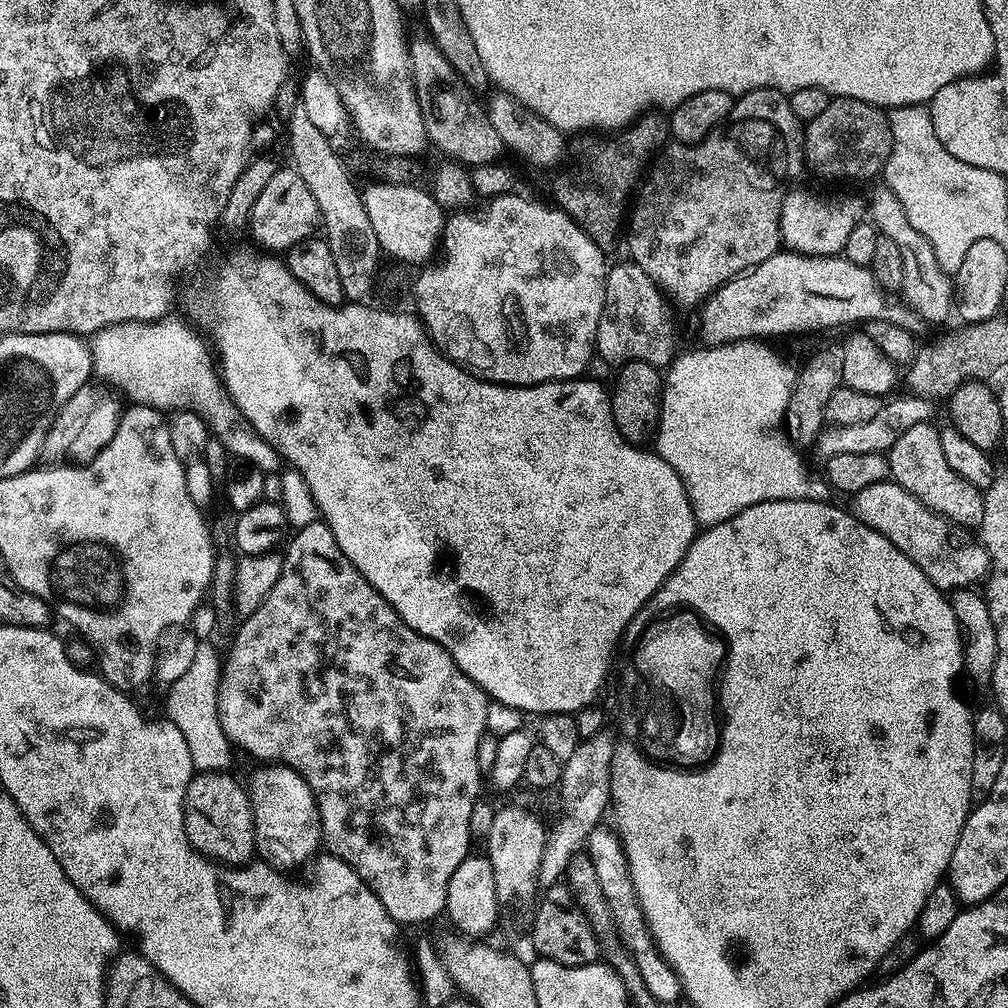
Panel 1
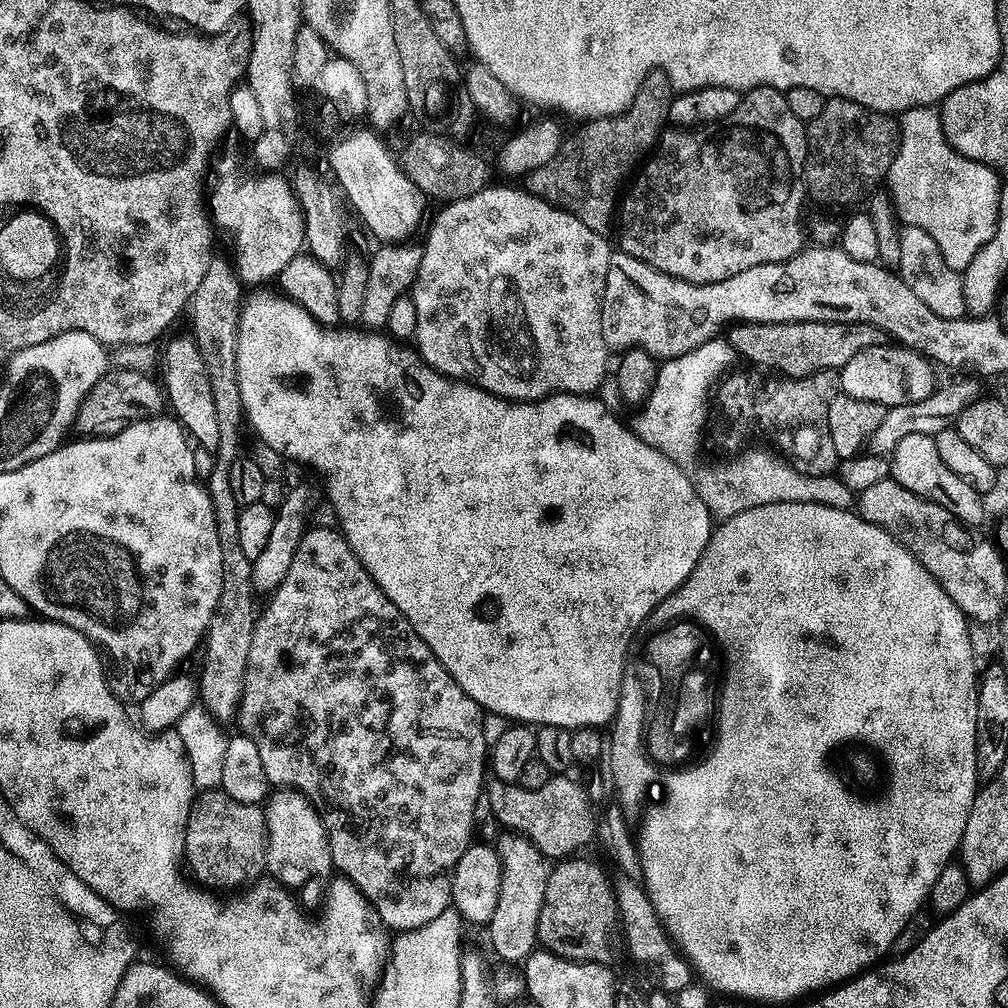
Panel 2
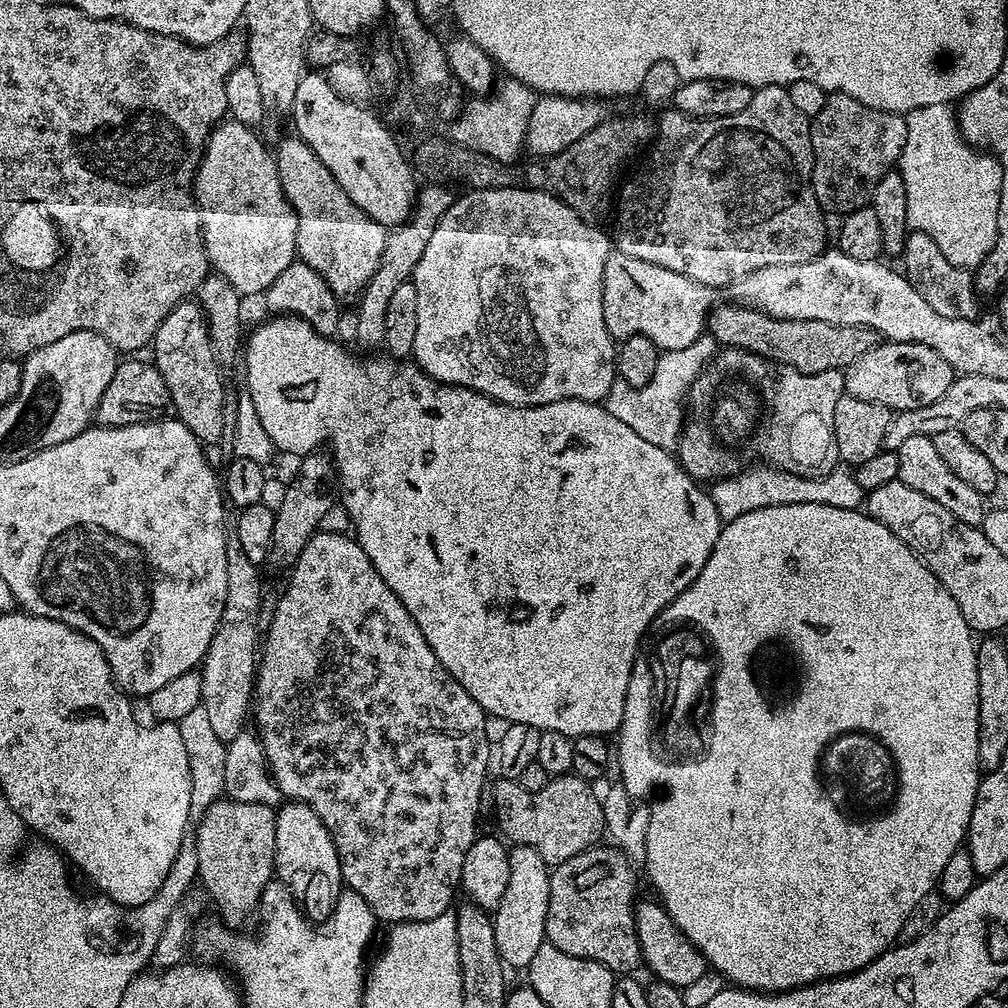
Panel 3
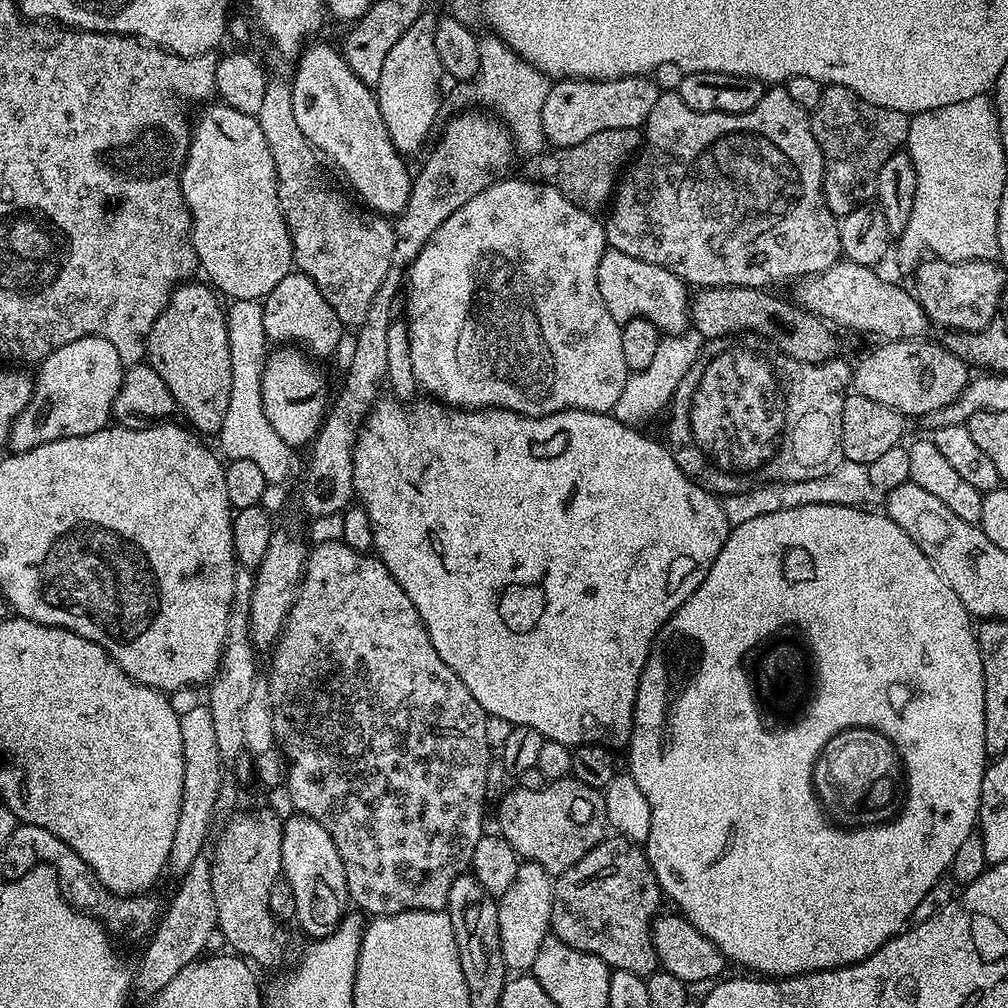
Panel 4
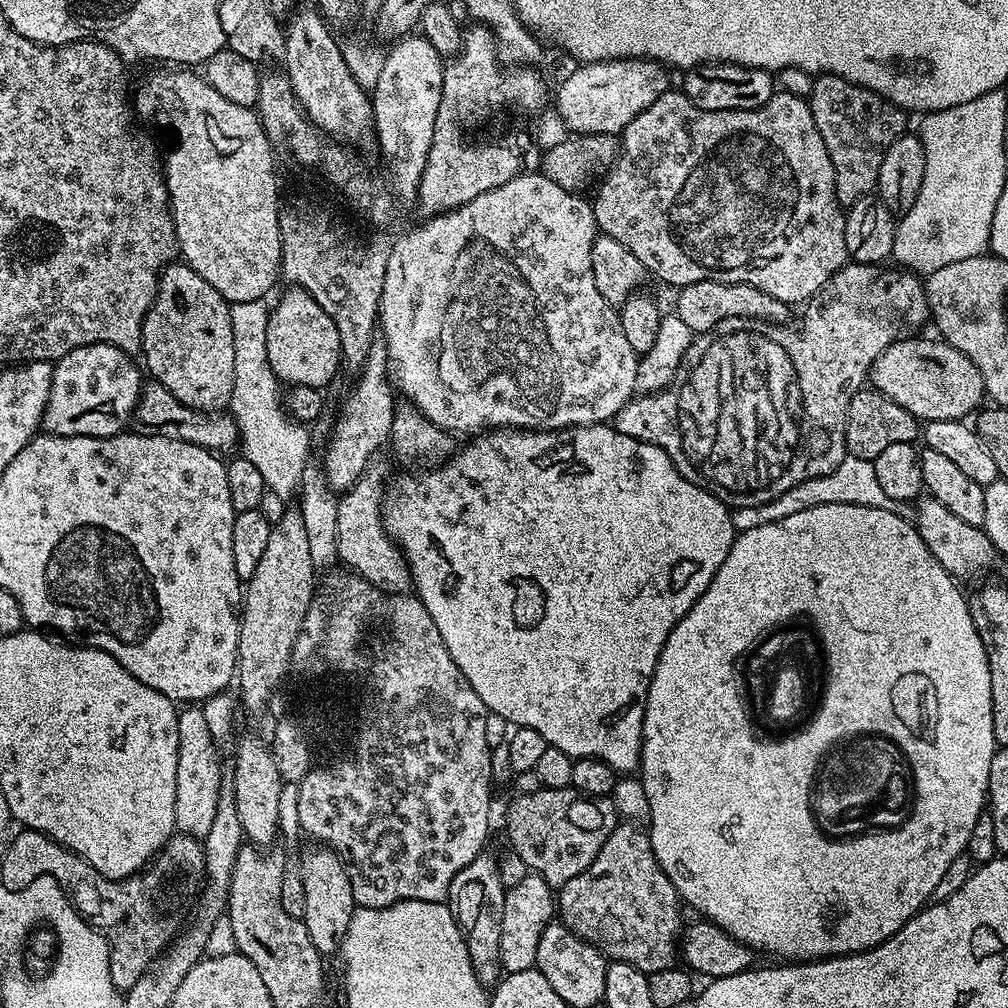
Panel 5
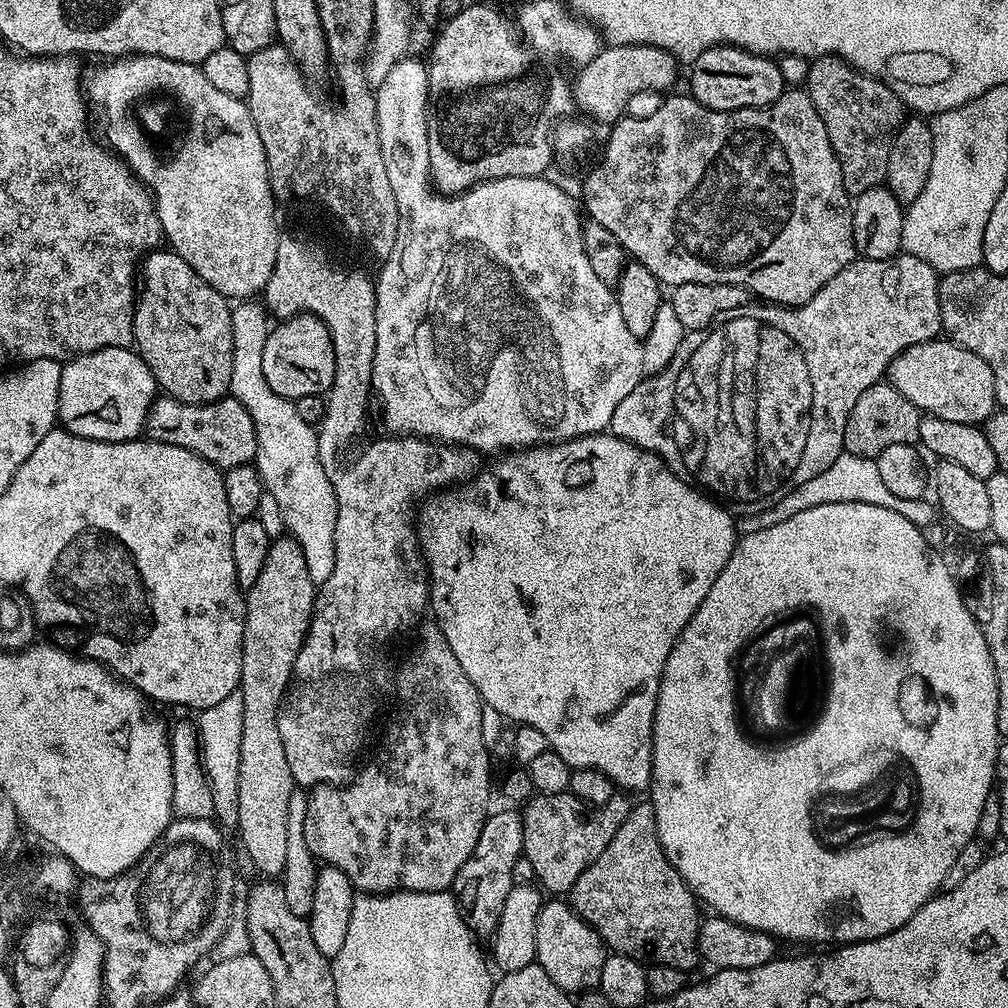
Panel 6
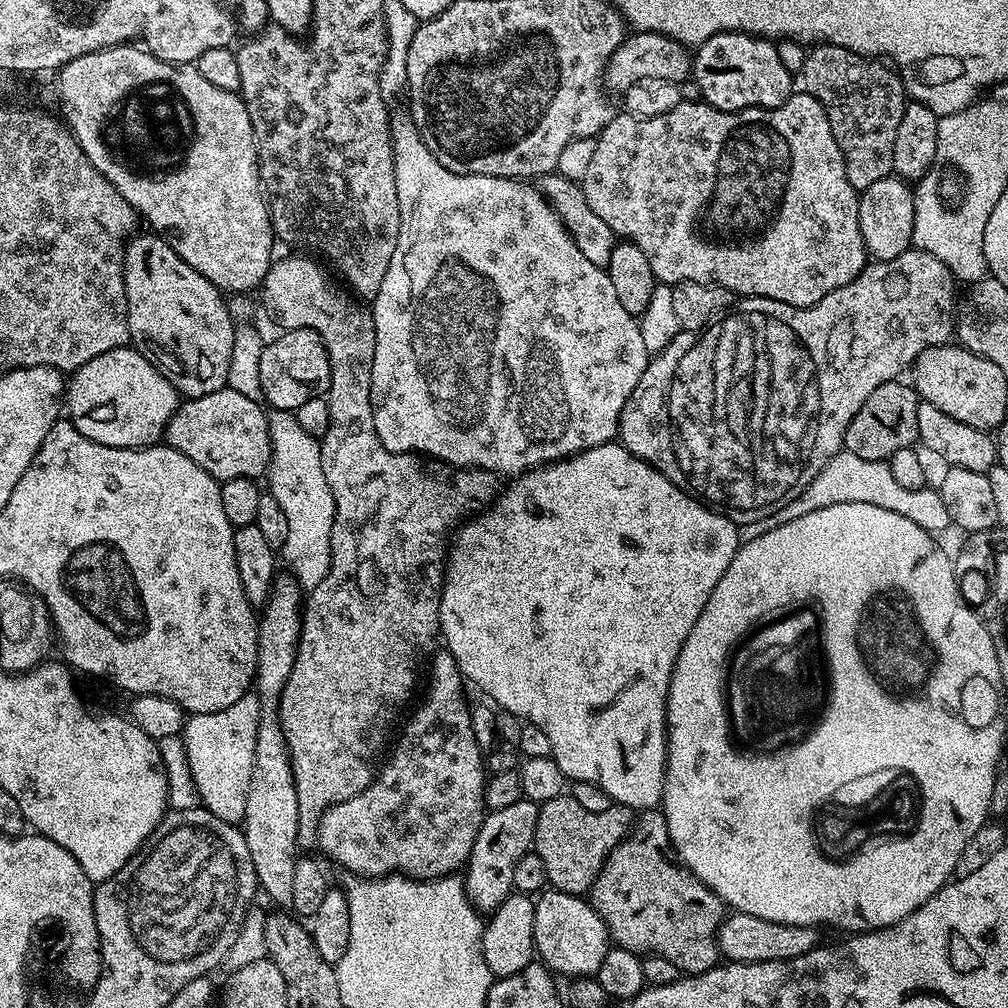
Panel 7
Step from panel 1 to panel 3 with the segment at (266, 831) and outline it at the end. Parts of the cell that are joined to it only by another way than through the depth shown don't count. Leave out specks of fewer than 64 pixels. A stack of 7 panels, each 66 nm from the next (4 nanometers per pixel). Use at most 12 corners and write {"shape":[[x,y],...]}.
{"shape":[[301,800],[275,809],[275,879],[306,920],[330,918],[334,842]]}

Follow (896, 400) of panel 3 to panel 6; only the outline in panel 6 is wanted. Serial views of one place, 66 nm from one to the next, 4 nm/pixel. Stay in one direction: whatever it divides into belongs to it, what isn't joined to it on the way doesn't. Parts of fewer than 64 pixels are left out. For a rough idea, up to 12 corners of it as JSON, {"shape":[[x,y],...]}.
{"shape":[[947,338],[910,346],[890,383],[921,413],[983,425],[994,370]]}

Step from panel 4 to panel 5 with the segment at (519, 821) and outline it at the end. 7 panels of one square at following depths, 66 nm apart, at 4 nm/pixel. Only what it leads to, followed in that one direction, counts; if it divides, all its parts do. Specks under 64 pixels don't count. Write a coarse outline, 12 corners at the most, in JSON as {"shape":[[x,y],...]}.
{"shape":[[570,786],[516,796],[511,851],[559,888],[618,823]]}

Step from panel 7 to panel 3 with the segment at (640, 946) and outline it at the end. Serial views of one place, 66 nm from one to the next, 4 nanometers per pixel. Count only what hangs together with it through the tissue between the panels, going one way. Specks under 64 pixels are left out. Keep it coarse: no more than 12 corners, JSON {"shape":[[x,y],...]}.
{"shape":[[619,847],[551,869],[544,939],[613,974],[642,964]]}

